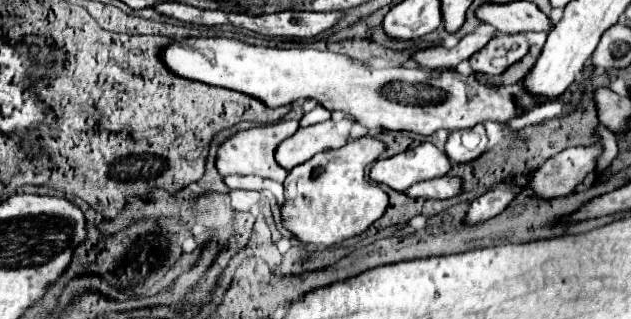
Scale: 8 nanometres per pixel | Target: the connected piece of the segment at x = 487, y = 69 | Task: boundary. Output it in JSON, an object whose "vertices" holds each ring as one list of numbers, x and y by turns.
{"vertices":[[497,35,487,47,475,53,469,63,473,71,485,75,501,75,507,67,523,59,529,51,525,35]]}

